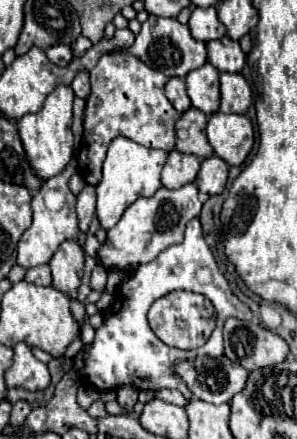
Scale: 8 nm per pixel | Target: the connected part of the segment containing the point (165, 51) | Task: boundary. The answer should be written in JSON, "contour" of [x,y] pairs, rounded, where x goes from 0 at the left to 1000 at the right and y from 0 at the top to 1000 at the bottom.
{"contour":[[[529,36],[508,68],[475,68],[448,96],[448,105],[434,109],[387,109],[387,118],[428,118],[461,128],[468,137],[481,137],[495,150],[508,150],[515,159],[542,159],[562,173],[603,173],[623,178],[630,164],[684,150],[697,141],[697,114],[690,114],[690,96],[670,96],[657,87],[643,87],[636,59],[609,55],[596,41],[542,41]]]}

